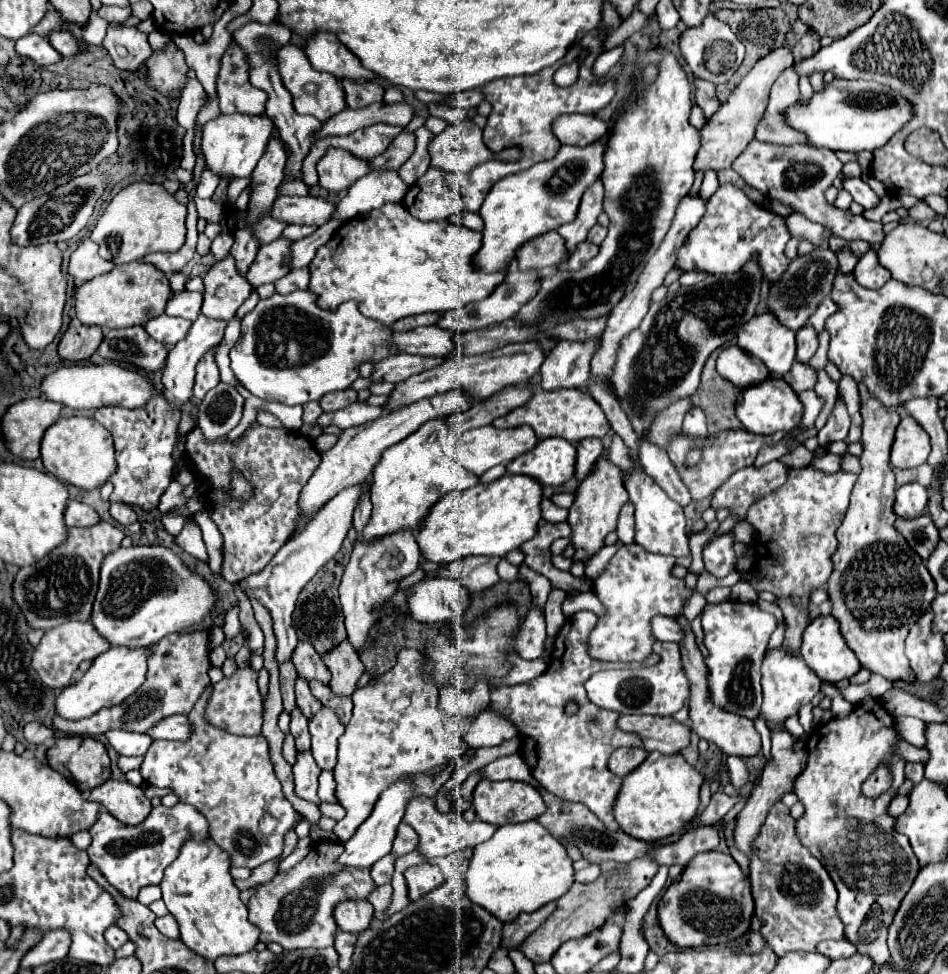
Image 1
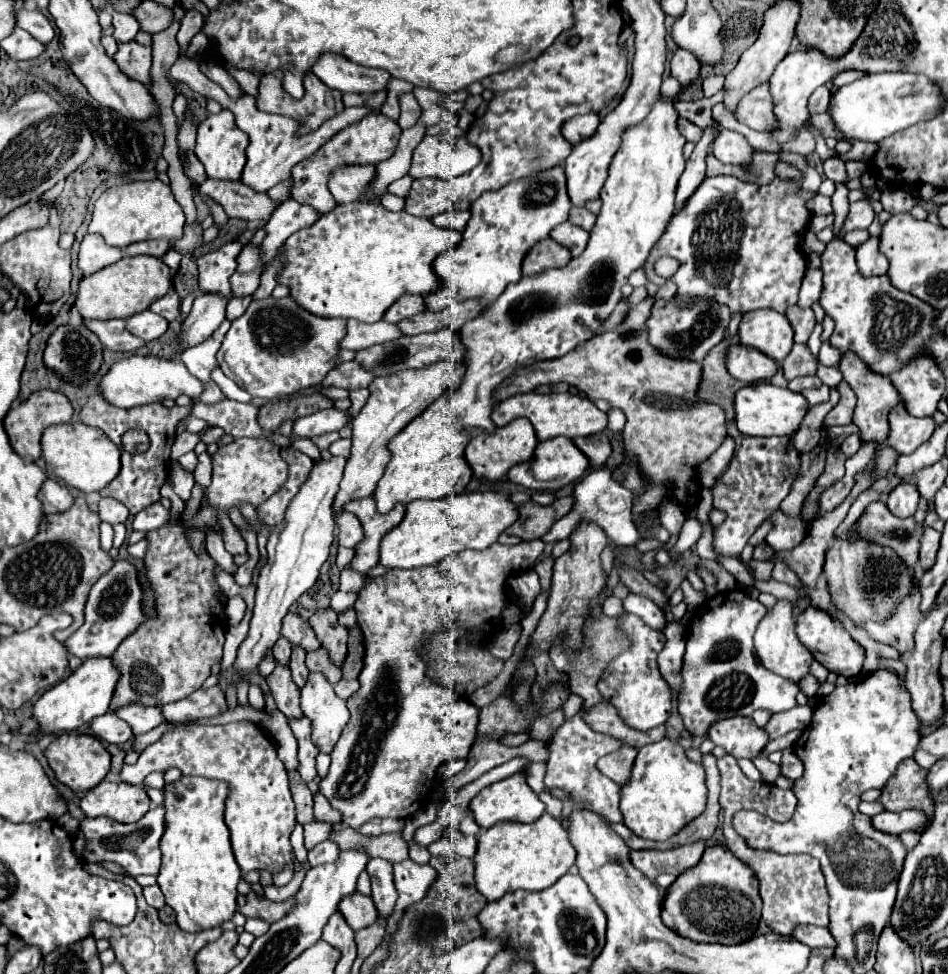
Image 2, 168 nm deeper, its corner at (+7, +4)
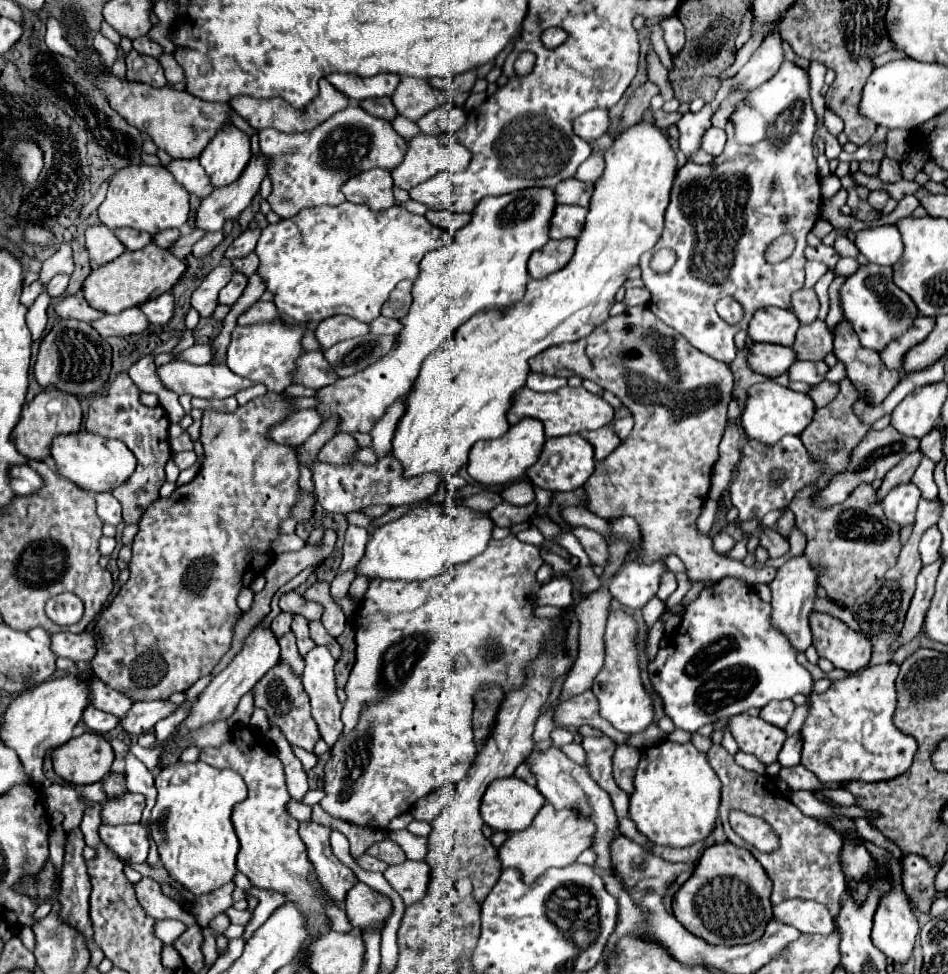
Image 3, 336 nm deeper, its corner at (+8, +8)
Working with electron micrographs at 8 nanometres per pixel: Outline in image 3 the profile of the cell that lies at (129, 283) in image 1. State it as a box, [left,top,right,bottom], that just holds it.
[83,244,187,314]

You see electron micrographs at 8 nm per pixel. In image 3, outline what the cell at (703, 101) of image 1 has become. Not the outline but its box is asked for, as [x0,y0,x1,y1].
[661,14,685,54]

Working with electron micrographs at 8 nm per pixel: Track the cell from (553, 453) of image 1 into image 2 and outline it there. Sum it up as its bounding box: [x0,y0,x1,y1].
[508,436,588,492]

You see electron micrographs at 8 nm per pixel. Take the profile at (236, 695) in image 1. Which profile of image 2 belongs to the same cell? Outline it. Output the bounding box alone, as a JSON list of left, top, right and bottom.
[162,686,228,722]

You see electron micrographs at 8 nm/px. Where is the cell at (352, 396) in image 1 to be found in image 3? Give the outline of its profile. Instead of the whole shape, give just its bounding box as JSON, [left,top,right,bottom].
[91,394,299,700]

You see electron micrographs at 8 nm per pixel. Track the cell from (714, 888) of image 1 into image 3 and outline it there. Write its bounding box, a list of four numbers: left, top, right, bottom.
[673,842,773,946]

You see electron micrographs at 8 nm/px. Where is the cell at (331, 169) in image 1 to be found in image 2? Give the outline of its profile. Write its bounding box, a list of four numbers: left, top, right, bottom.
[328,164,374,204]

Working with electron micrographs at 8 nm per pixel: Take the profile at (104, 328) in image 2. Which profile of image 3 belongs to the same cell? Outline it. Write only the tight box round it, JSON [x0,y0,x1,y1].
[55,294,103,322]

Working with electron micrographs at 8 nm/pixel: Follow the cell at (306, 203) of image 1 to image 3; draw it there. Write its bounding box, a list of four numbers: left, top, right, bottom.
[165,158,213,198]

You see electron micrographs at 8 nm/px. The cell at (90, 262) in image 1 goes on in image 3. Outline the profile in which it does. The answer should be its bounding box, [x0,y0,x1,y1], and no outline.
[85,224,125,264]

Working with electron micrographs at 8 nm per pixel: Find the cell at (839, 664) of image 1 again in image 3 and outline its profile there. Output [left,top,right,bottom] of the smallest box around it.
[811,612,871,672]

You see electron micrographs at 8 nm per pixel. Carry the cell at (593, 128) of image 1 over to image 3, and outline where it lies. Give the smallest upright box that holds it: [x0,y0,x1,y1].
[573,110,611,144]

